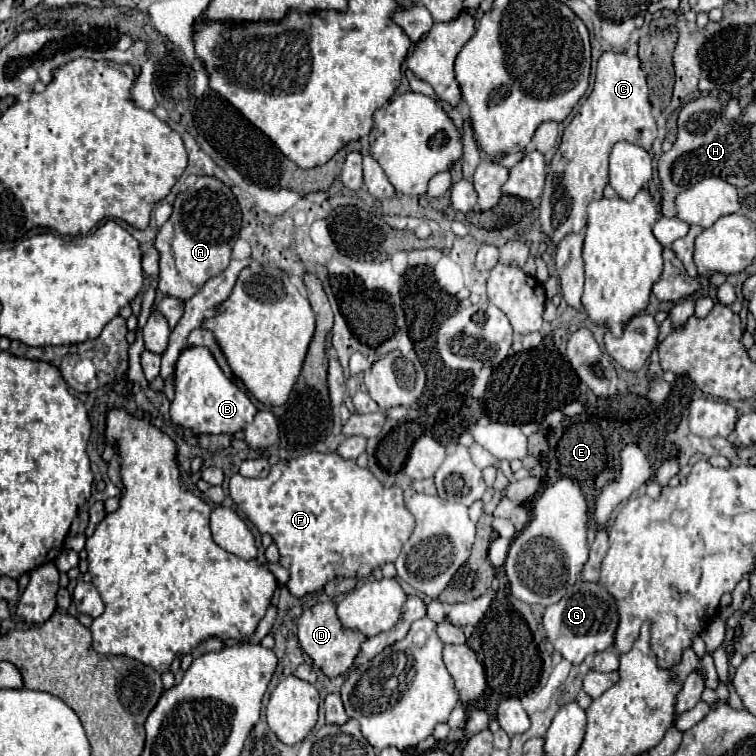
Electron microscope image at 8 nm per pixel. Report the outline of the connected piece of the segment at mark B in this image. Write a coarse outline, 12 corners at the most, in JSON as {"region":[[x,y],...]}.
{"region":[[205,346],[175,364],[171,420],[235,434],[257,408]]}

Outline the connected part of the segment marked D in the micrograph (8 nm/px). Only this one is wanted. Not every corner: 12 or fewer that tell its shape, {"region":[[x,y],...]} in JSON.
{"region":[[335,602],[303,610],[297,638],[327,678],[347,674],[361,644]]}

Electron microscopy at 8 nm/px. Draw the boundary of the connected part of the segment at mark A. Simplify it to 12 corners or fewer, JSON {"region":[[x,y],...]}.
{"region":[[199,176],[157,232],[159,290],[189,300],[229,266],[241,210]]}

